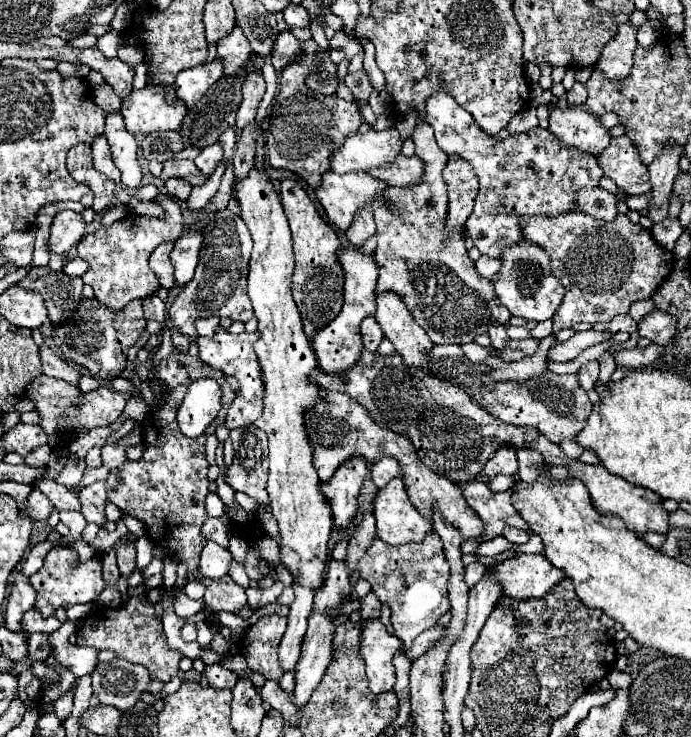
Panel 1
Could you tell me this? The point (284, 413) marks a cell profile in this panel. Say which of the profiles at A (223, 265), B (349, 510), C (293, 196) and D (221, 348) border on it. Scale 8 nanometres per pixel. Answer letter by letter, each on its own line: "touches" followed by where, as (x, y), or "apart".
A: touches (248, 263)
B: touches (327, 504)
C: touches (294, 267)
D: touches (262, 375)

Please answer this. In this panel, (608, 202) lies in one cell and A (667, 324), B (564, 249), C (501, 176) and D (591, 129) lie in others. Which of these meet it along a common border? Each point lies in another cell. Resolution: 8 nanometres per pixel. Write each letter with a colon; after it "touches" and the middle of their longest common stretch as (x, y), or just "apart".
A: apart
B: touches (596, 217)
C: touches (577, 195)
D: apart

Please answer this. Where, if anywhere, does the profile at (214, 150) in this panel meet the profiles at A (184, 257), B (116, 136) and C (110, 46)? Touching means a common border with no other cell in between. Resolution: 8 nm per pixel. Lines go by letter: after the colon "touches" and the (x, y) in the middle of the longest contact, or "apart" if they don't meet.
A: apart
B: apart
C: apart

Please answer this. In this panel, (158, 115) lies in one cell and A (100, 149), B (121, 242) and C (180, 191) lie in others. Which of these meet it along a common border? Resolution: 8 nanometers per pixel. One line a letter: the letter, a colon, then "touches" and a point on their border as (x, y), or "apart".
A: apart
B: apart
C: apart

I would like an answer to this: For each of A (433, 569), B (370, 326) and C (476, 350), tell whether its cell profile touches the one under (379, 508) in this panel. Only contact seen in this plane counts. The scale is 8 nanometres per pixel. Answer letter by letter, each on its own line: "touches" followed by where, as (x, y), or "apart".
A: touches (404, 543)
B: apart
C: apart

